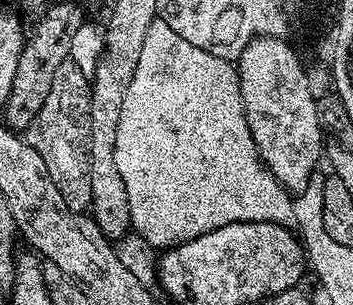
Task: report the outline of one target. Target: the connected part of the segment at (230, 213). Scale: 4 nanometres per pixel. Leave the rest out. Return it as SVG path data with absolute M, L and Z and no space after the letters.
M154 20L151 28L147 28L147 36L143 40L143 49L139 52L139 62L135 64L135 72L131 76L131 82L127 84L127 92L123 96L123 106L119 108L119 128L115 128L115 140L113 141L115 168L127 188L129 220L132 229L134 231L137 229L138 234L133 234L134 232L126 233L116 243L115 249L120 263L125 268L130 269L132 275L148 288L154 285L157 278L159 258L156 253L153 255L152 248L145 242L150 242L153 246L161 246L160 248L168 248L178 246L179 243L187 240L195 240L195 236L203 236L215 228L223 228L223 224L235 224L236 222L250 220L271 220L280 226L289 226L291 222L290 191L286 190L285 185L279 180L275 180L275 176L265 167L265 161L259 156L259 152L255 148L251 128L247 128L247 116L241 99L241 84L235 80L234 67L227 64L226 59L220 56L214 54L214 58L212 58L213 54L209 50L196 50L195 43L189 43L179 31L172 30L167 23L161 21Z

